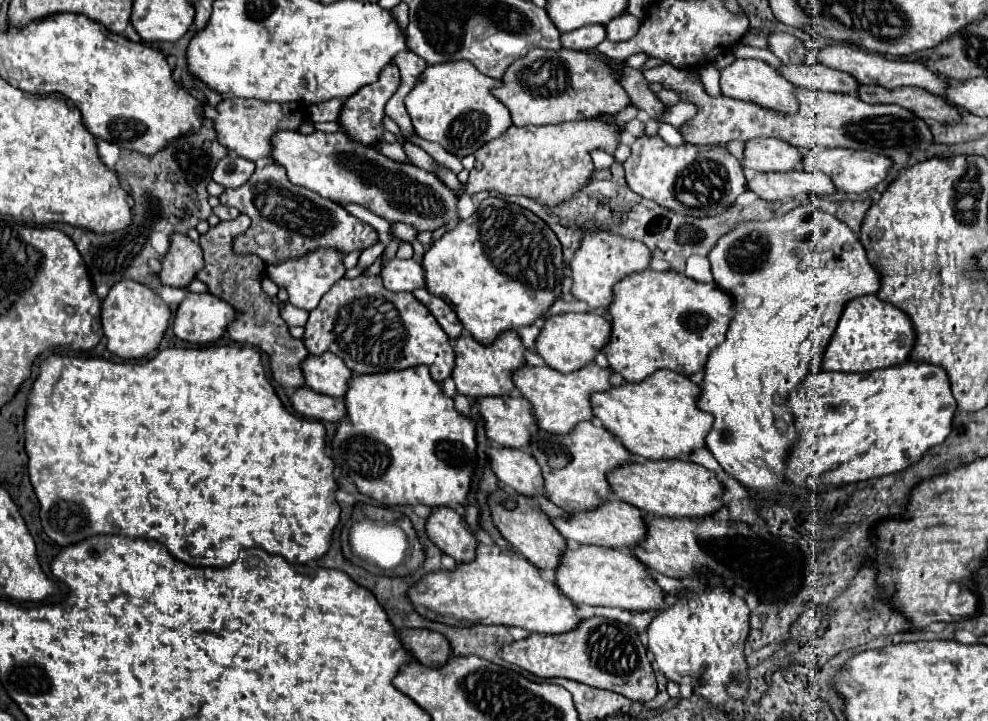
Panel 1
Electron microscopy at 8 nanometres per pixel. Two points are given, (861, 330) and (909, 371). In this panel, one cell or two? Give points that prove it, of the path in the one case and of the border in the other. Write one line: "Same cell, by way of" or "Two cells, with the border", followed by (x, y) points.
Two cells, with the border (820, 370), (845, 373), (873, 372), (874, 370), (903, 364), (909, 359)

